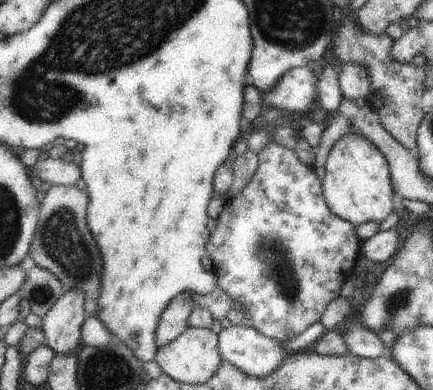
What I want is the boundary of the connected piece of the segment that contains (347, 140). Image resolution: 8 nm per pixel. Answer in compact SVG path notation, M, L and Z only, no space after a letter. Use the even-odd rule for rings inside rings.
M358 133L342 135L329 150L322 186L330 210L355 226L366 222L380 223L392 212L401 211L387 158L369 138Z

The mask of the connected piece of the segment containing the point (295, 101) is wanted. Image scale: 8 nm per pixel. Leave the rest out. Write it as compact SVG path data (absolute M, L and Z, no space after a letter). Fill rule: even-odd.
M291 68L269 91L262 92L261 106L265 111L276 107L288 114L307 113L318 105L316 87L317 80L310 68Z

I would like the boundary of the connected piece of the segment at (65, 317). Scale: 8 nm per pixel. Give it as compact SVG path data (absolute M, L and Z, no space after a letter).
M79 288L63 291L57 303L42 317L45 343L56 354L77 353L80 350L81 330L87 319L85 292Z

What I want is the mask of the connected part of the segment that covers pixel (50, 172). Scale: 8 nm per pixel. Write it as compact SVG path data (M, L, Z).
M75 154L62 159L37 160L36 164L29 168L29 175L32 173L37 174L42 182L71 187L81 177L81 168Z

